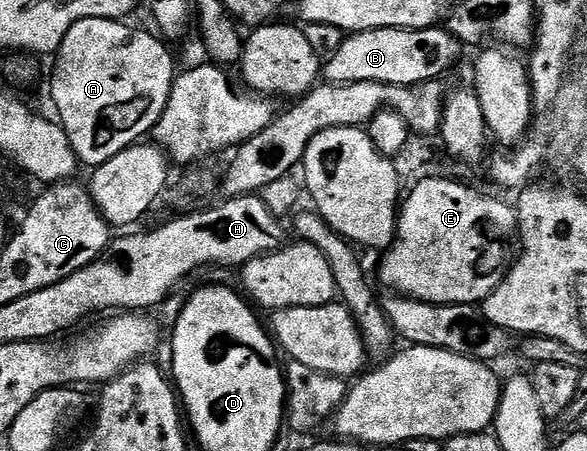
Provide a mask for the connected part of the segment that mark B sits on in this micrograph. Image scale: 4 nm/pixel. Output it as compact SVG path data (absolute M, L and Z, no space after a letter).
M442 26L420 31L405 29L373 29L346 36L341 45L326 60L325 79L329 83L360 83L377 81L394 87L411 87L415 83L438 80L459 59L461 44Z

